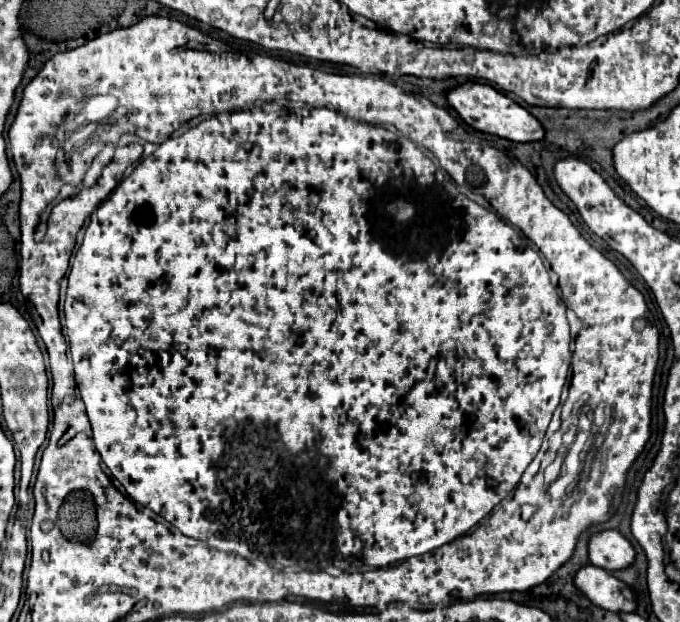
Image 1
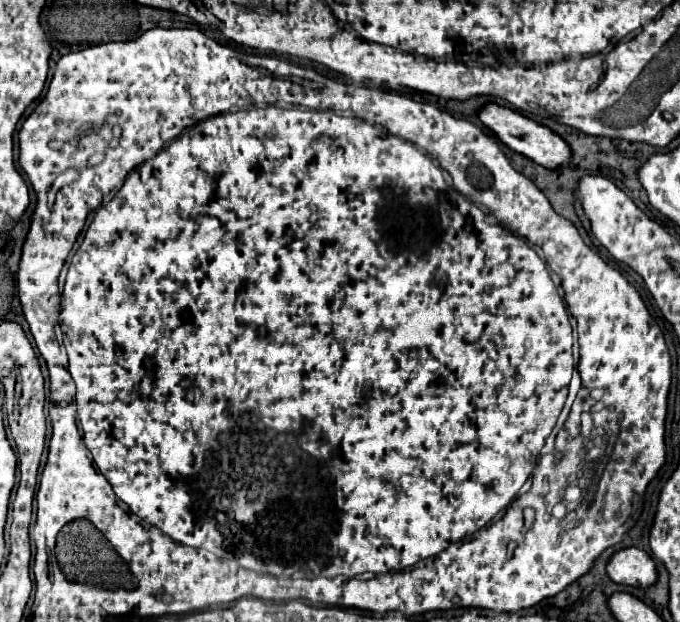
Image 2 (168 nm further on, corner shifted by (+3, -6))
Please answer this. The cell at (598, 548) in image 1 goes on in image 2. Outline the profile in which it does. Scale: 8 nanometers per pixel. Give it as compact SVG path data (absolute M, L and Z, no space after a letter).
M639 548L619 550L607 564L609 578L617 584L633 588L649 588L657 584L657 564Z

